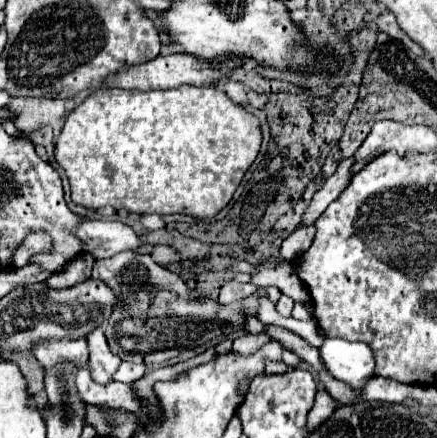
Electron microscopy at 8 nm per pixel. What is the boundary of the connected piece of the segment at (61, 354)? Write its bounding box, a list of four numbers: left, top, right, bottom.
[33,339,87,367]

